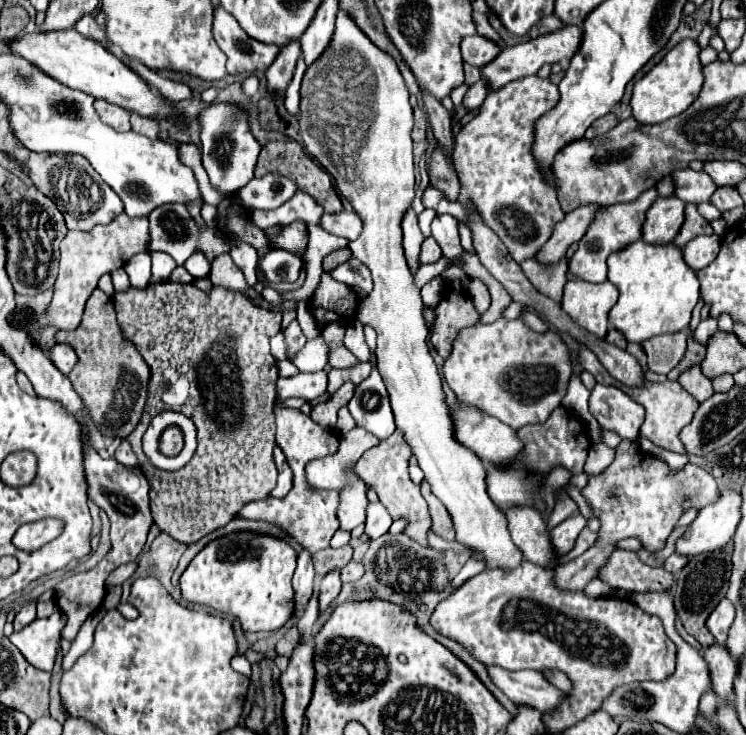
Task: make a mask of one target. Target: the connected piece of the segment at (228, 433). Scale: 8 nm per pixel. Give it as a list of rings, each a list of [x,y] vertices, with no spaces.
[[[159,282],[147,286],[143,290],[129,288],[119,296],[113,296],[117,322],[121,334],[135,344],[151,372],[165,370],[167,366],[175,366],[179,374],[183,374],[189,384],[189,398],[181,404],[181,412],[193,420],[197,426],[197,450],[193,454],[193,462],[187,462],[177,472],[159,472],[151,464],[147,464],[147,456],[141,450],[141,436],[145,434],[149,422],[159,412],[167,410],[167,404],[157,396],[149,396],[145,404],[145,412],[137,428],[127,436],[133,452],[139,458],[147,474],[147,482],[151,486],[151,516],[159,530],[167,532],[171,538],[183,544],[193,544],[203,536],[211,534],[217,528],[223,528],[241,508],[243,504],[259,498],[267,498],[269,492],[277,484],[277,468],[273,462],[273,446],[275,446],[275,418],[273,406],[277,400],[275,382],[279,378],[275,368],[275,358],[269,352],[269,340],[281,330],[281,314],[263,310],[251,304],[245,296],[227,292],[223,288],[213,288],[209,294],[201,292],[195,284],[179,284],[179,282]]]

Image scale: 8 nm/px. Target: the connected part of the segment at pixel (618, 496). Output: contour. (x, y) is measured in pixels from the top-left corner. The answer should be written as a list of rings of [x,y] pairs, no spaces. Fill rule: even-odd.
[[[623,440],[621,446],[617,448],[613,464],[605,468],[599,476],[589,478],[589,484],[583,490],[583,496],[591,502],[597,518],[601,520],[601,530],[599,530],[601,538],[593,548],[589,548],[579,558],[557,566],[553,574],[553,584],[559,590],[571,590],[571,592],[583,590],[587,582],[593,580],[595,572],[599,570],[599,564],[607,560],[609,544],[621,538],[637,536],[641,538],[647,550],[661,550],[673,526],[677,524],[679,516],[691,506],[703,508],[707,504],[713,504],[717,494],[719,490],[715,478],[703,468],[687,464],[679,474],[669,476],[669,468],[665,462],[647,456],[645,452],[635,448],[633,442]]]

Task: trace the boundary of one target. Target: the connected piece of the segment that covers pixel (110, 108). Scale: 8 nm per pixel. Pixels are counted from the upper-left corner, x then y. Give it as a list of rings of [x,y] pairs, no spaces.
[[[97,99],[94,102],[94,108],[102,122],[111,124],[118,132],[131,130],[130,116],[131,112],[120,106],[108,103],[105,100]]]

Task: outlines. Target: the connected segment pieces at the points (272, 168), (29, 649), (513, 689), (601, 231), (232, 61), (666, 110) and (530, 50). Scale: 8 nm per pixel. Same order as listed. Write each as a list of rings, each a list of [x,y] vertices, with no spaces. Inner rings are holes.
[[[295,140],[269,142],[267,146],[261,148],[261,154],[259,154],[259,160],[255,166],[255,176],[263,176],[267,172],[283,172],[285,176],[291,176],[299,188],[303,188],[305,192],[311,192],[311,196],[315,196],[315,200],[319,200],[319,204],[323,204],[325,212],[341,212],[343,210],[339,194],[335,192],[335,188],[331,184],[331,176],[313,158],[309,158]]]
[[[51,614],[49,618],[37,618],[29,626],[11,634],[11,642],[21,650],[21,654],[39,670],[51,672],[55,656],[61,642],[61,630],[65,628],[67,618]]]
[[[487,664],[487,674],[493,680],[493,684],[513,702],[533,706],[539,712],[551,712],[559,698],[563,698],[563,692],[551,686],[541,672],[535,670],[503,670],[499,666]]]
[[[647,190],[639,200],[635,202],[625,202],[625,204],[611,204],[603,206],[599,214],[593,218],[593,222],[587,228],[587,234],[579,240],[579,250],[573,254],[571,264],[569,264],[569,280],[585,280],[585,282],[605,282],[607,280],[607,256],[613,254],[615,250],[625,248],[627,244],[635,242],[641,238],[641,228],[645,222],[645,212],[651,208],[655,202],[657,192]]]
[[[223,6],[215,10],[213,36],[217,46],[227,56],[227,74],[265,72],[279,54],[275,44],[263,46],[257,40],[251,40],[233,20],[233,16],[223,10]]]
[[[685,38],[671,52],[667,52],[667,56],[655,68],[651,68],[639,82],[635,82],[631,108],[633,108],[633,118],[637,122],[661,124],[691,106],[691,102],[699,96],[703,86],[703,72],[701,72],[703,66],[699,62],[699,52],[701,48],[697,40]]]
[[[565,26],[565,28],[555,30],[551,34],[539,36],[535,40],[519,42],[515,46],[503,48],[495,60],[491,60],[489,64],[485,64],[481,68],[481,78],[487,82],[489,90],[499,90],[505,84],[509,84],[511,80],[537,74],[537,70],[543,64],[555,64],[555,62],[567,62],[567,60],[571,60],[571,56],[577,52],[577,44],[581,44],[581,28],[575,28],[575,26]]]

